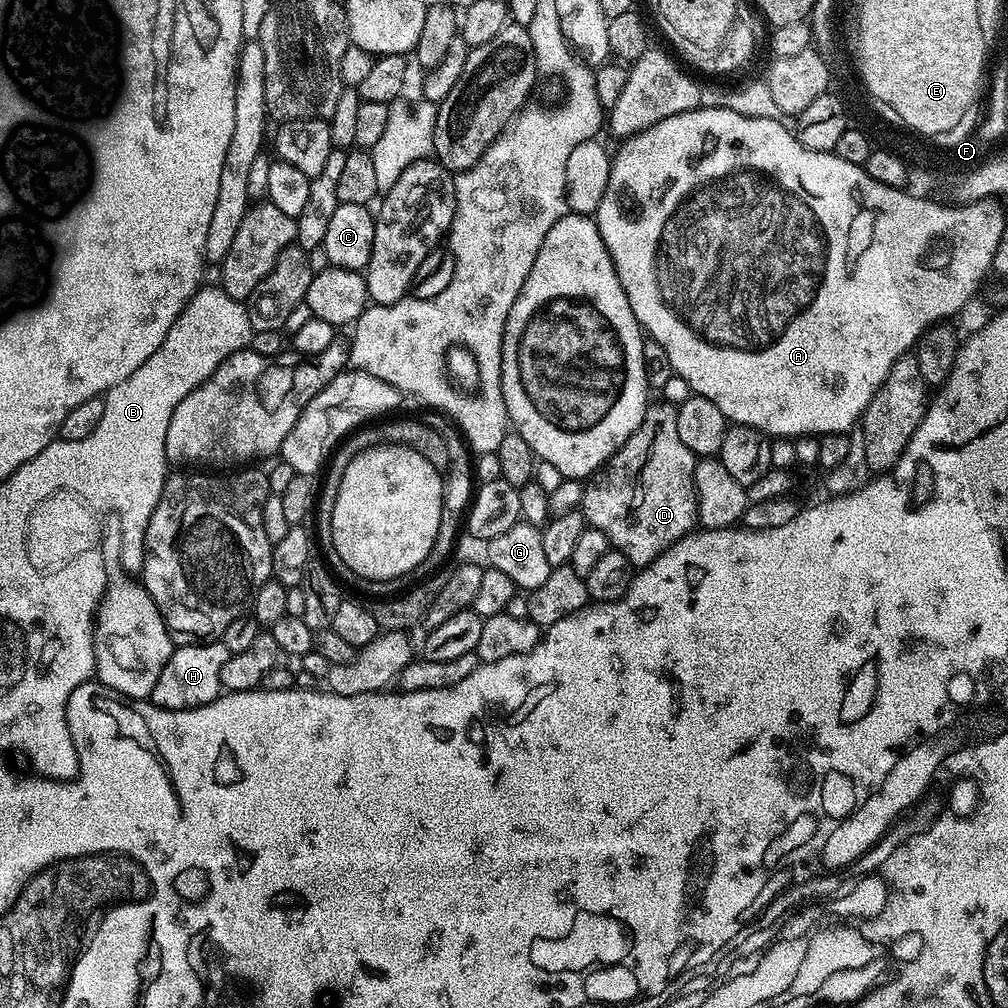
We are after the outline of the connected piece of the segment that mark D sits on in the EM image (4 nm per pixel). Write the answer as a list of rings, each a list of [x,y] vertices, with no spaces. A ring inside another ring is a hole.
[[[649,403],[642,418],[642,426],[638,426],[638,430],[634,430],[634,434],[626,438],[623,446],[597,472],[587,477],[579,506],[585,521],[591,527],[602,530],[609,545],[615,551],[626,554],[626,558],[630,558],[632,567],[636,570],[657,560],[667,548],[687,536],[698,524],[694,486],[694,470],[698,458],[690,450],[686,450],[682,437],[678,435],[677,405],[659,403]]]

